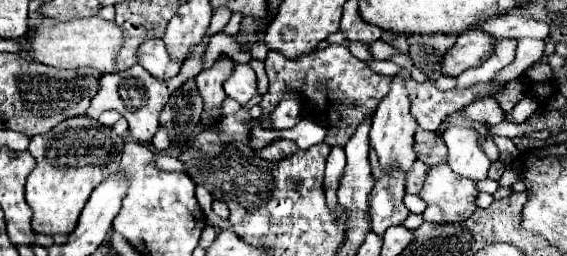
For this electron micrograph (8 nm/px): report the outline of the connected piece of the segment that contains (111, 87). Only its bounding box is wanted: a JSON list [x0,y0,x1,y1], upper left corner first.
[84,34,210,142]

